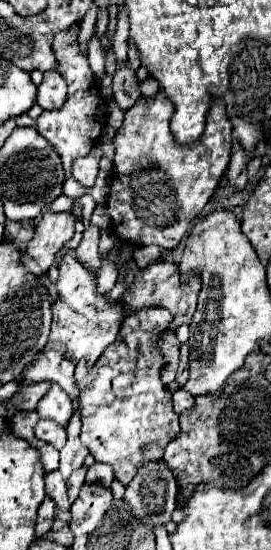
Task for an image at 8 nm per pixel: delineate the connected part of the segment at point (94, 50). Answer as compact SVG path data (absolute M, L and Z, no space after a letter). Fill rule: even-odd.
M97 30L93 32L93 38L89 40L89 48L87 48L87 54L89 54L89 64L95 72L97 78L103 78L105 74L105 56L103 56L103 50L101 50L101 44L97 40Z

